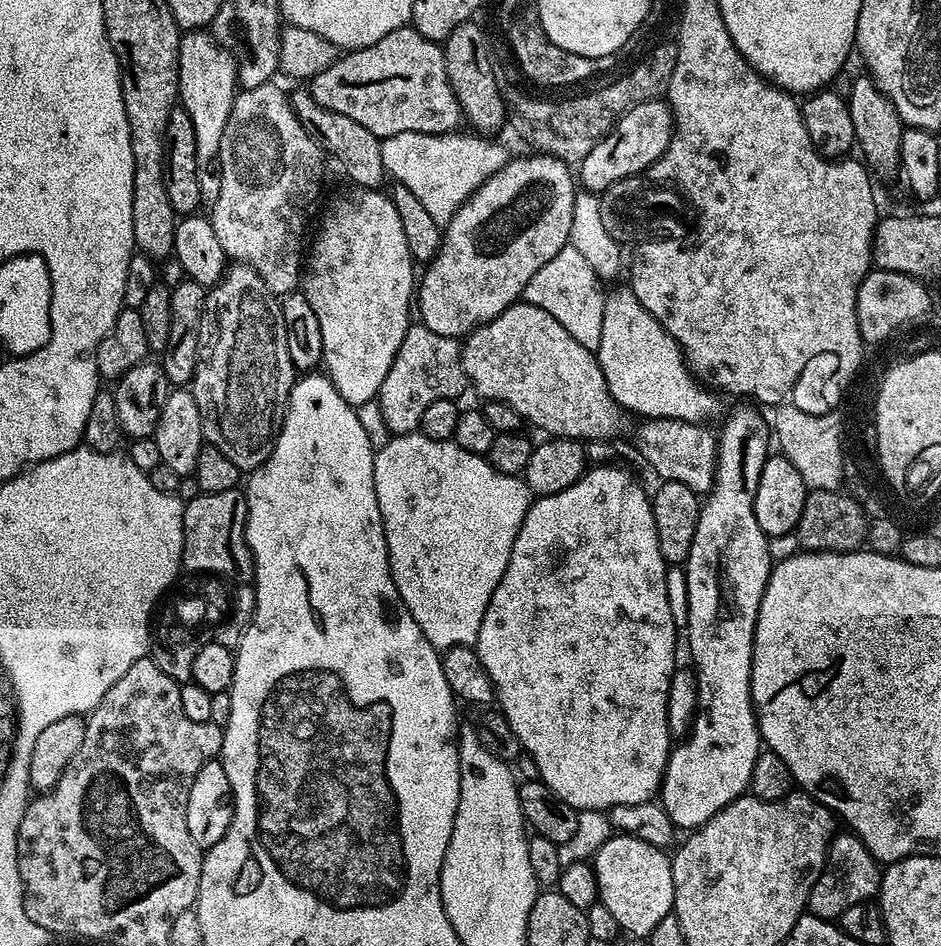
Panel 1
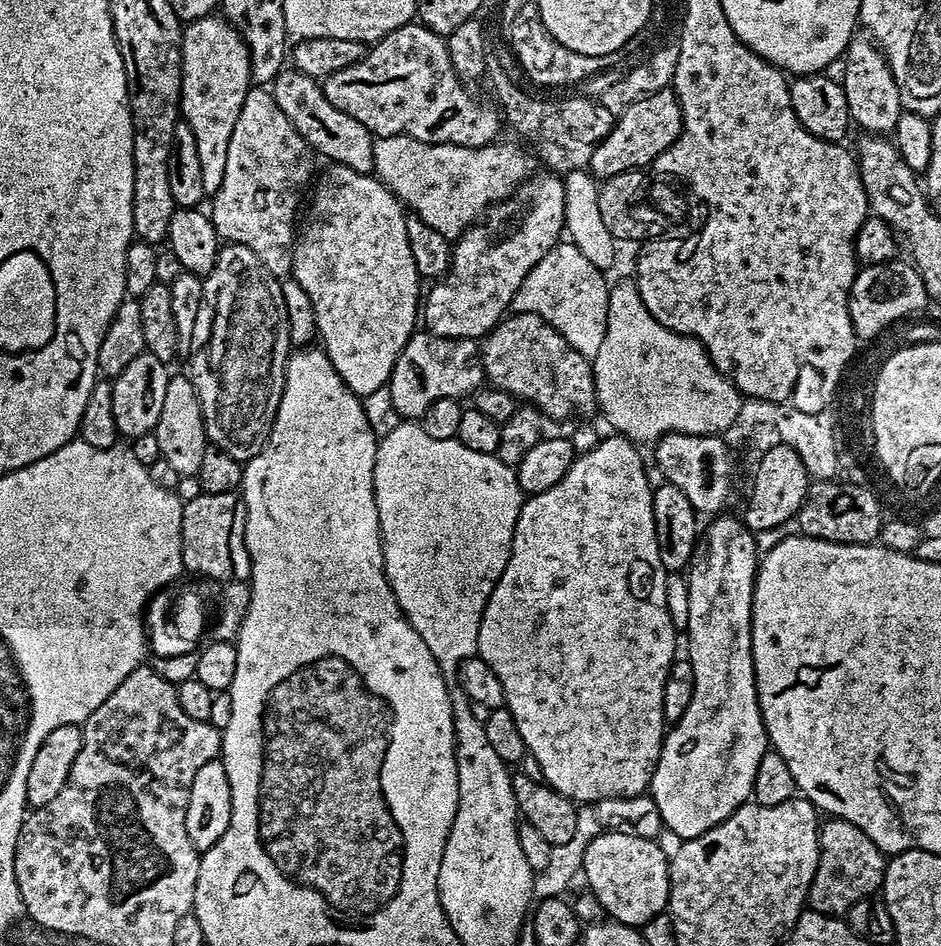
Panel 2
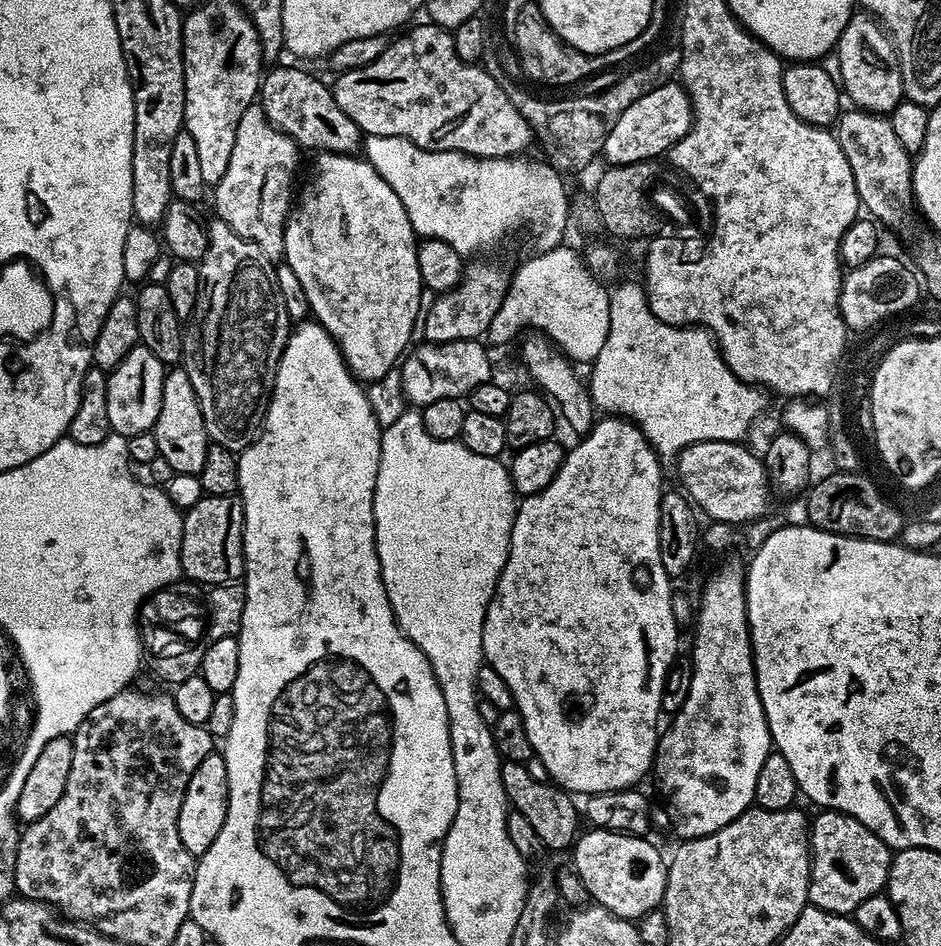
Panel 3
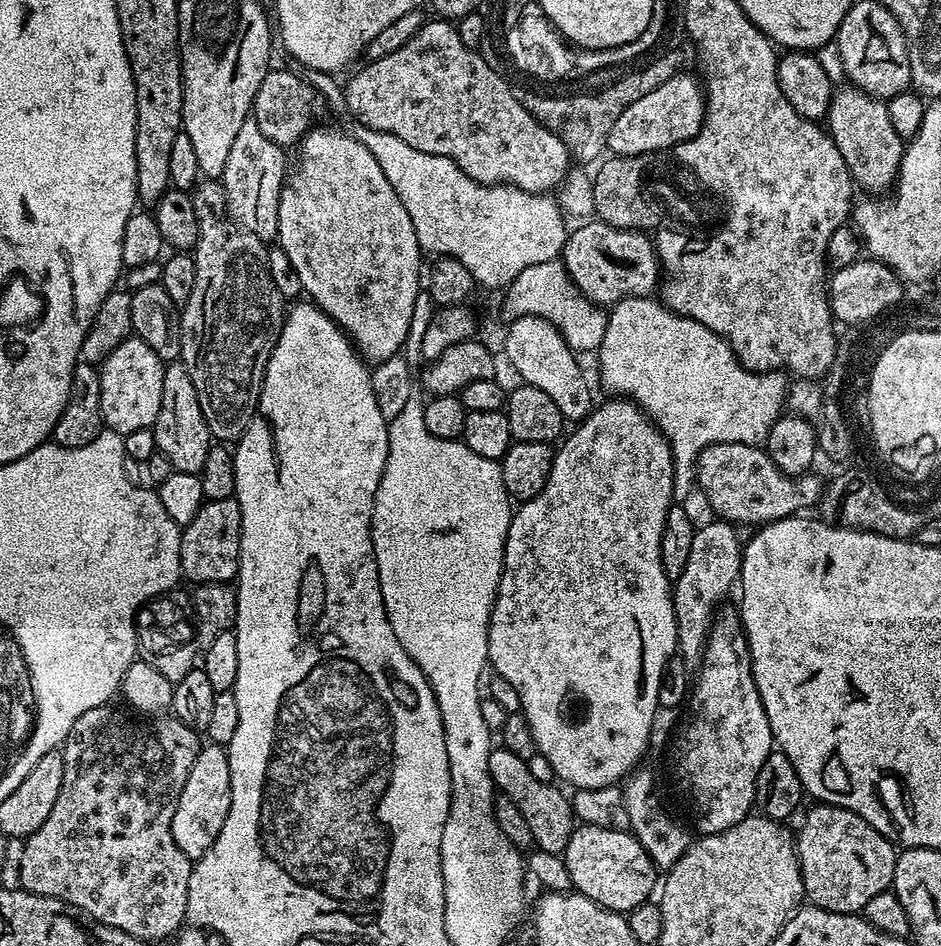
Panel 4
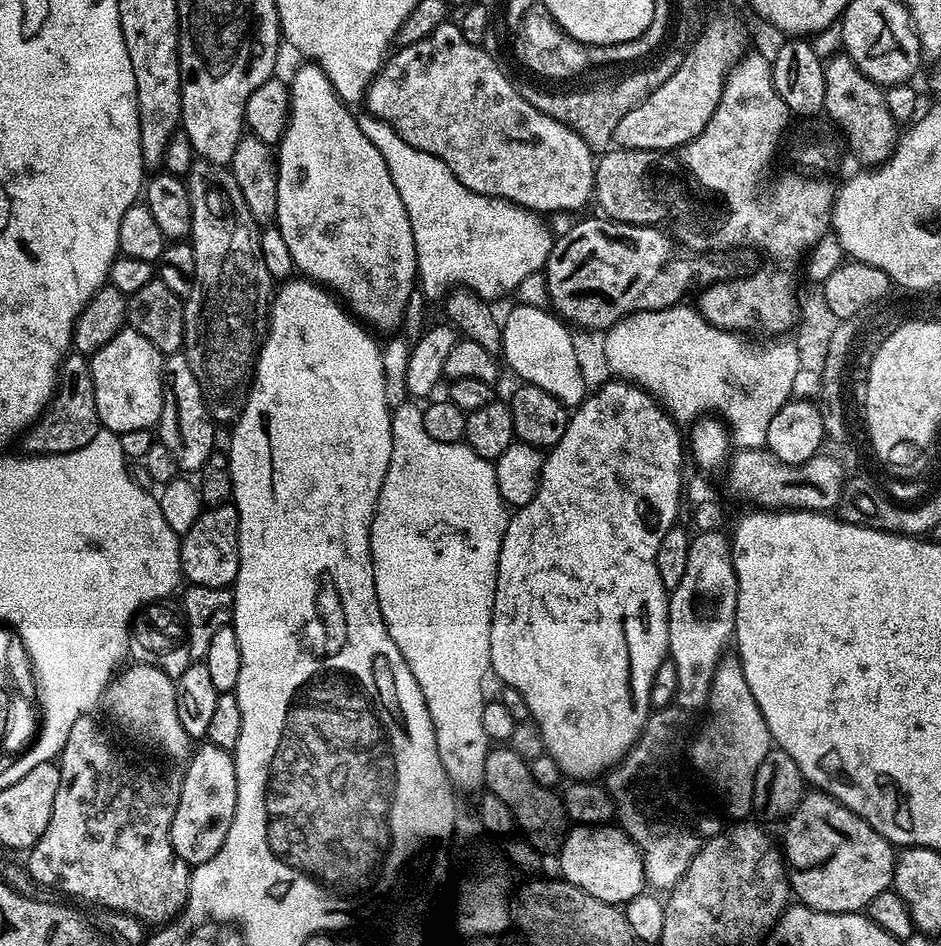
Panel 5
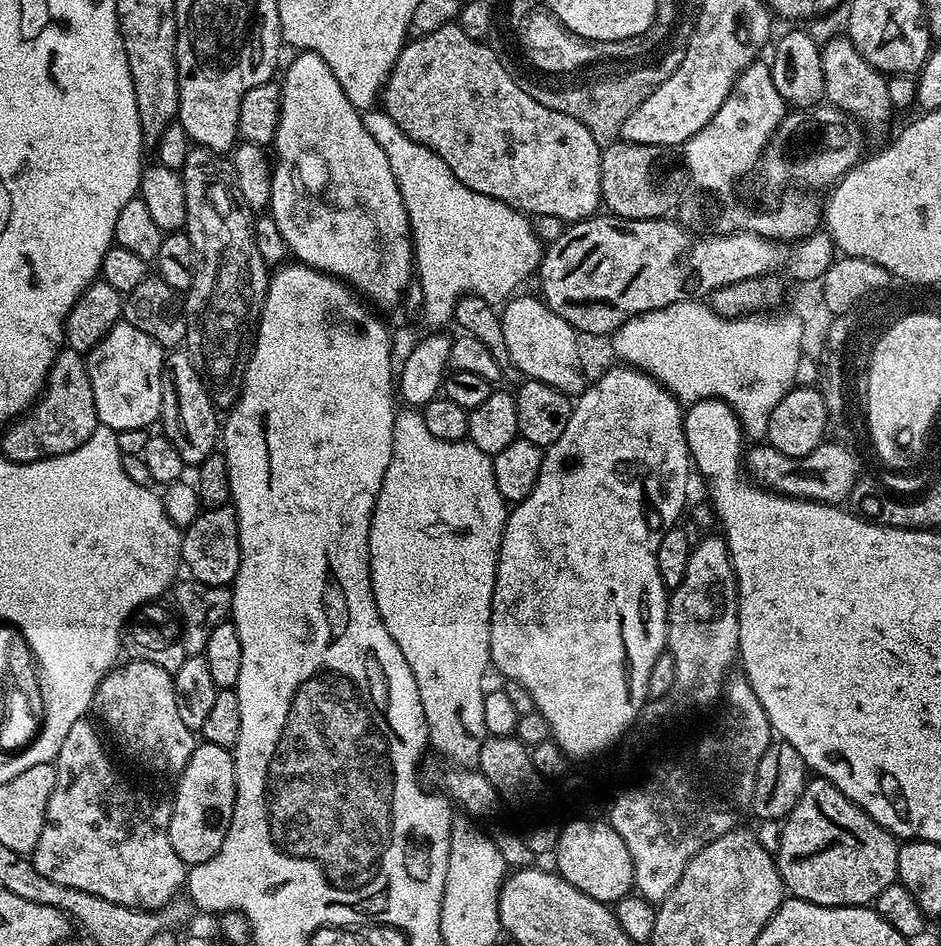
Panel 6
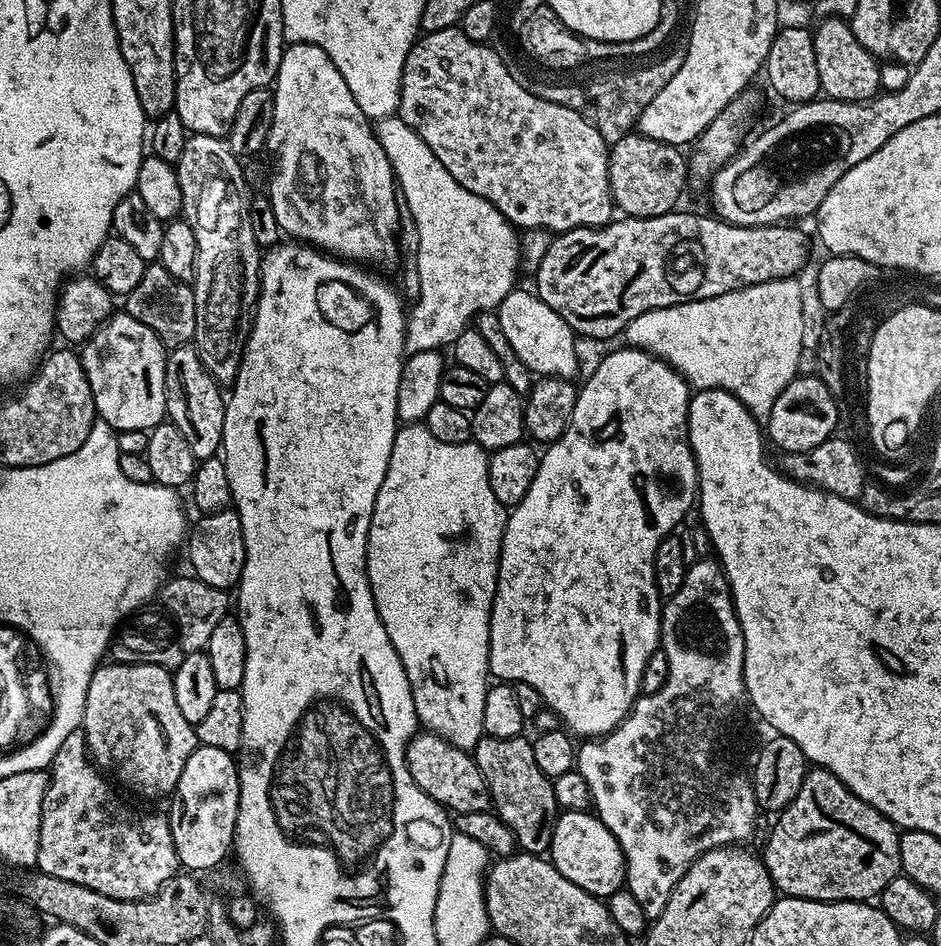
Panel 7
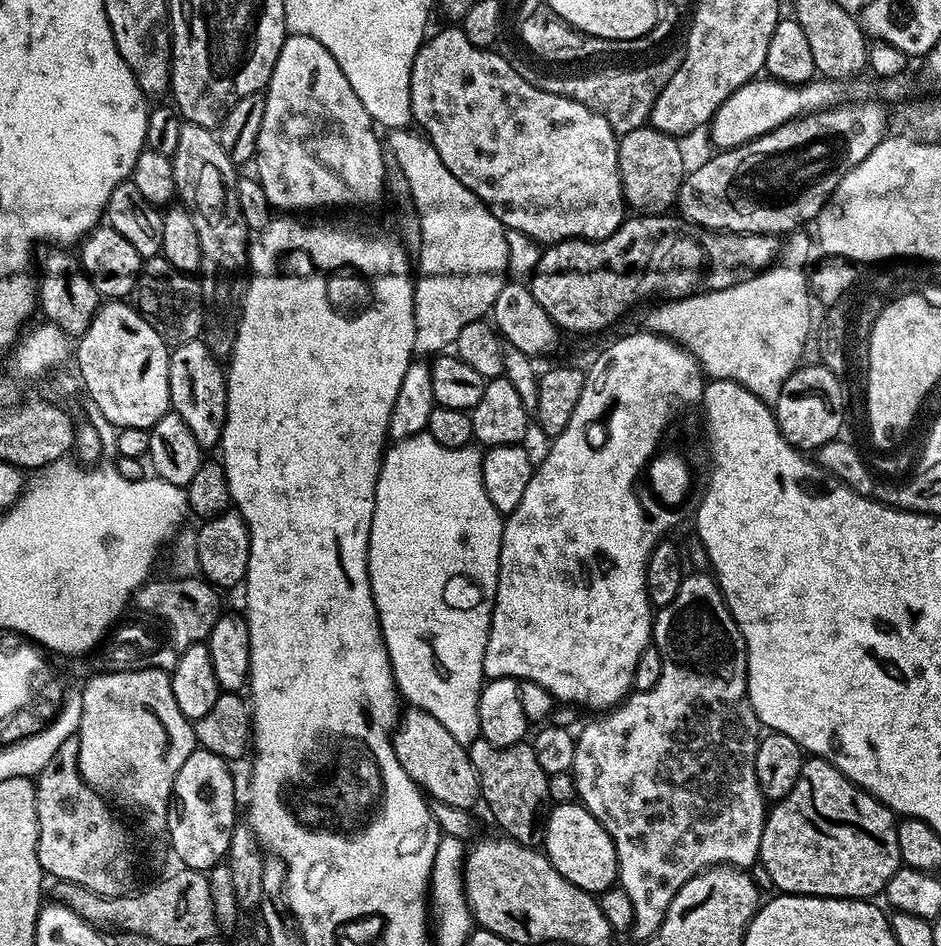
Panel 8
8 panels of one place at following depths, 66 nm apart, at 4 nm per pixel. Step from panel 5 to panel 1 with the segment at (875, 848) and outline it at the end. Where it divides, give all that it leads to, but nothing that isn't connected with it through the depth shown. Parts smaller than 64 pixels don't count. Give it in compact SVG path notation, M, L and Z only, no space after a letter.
M844 830L841 836L840 833L833 835L824 868L809 891L807 911L823 920L835 921L846 906L873 899L879 893L881 875L881 865L859 836L848 830Z

